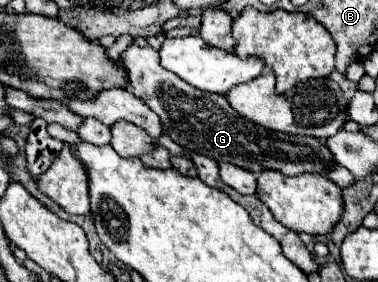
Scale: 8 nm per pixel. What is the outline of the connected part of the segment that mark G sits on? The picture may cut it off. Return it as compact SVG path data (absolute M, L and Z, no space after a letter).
M129 46L119 62L127 68L129 84L133 94L137 94L145 104L161 118L163 128L173 142L181 144L187 152L209 156L217 162L233 162L253 174L263 170L279 170L285 176L297 174L323 174L327 176L329 168L335 164L333 156L329 156L329 148L325 142L311 136L295 136L295 134L281 134L269 132L251 120L243 120L233 112L231 104L223 94L209 94L185 84L179 76L165 70L159 62L159 52L151 46Z

